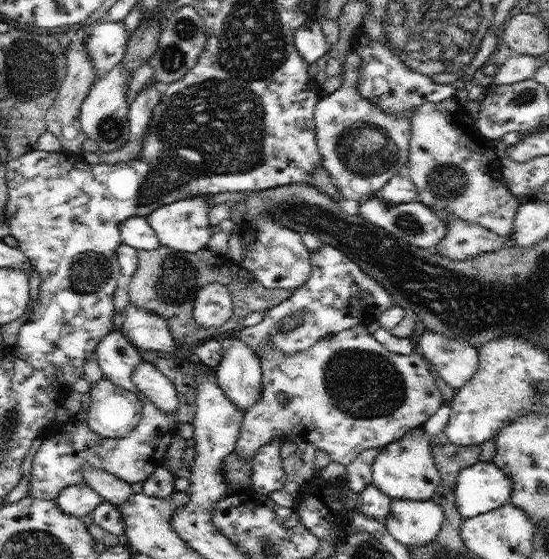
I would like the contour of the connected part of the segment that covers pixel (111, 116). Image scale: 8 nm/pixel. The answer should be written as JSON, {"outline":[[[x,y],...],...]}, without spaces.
{"outline":[[[117,63],[101,79],[94,81],[87,97],[81,104],[79,119],[81,129],[88,139],[97,141],[99,149],[103,149],[104,152],[120,149],[129,141],[130,124],[128,114],[130,101],[127,97],[127,86],[129,86],[131,75],[123,69],[123,63]]]}

